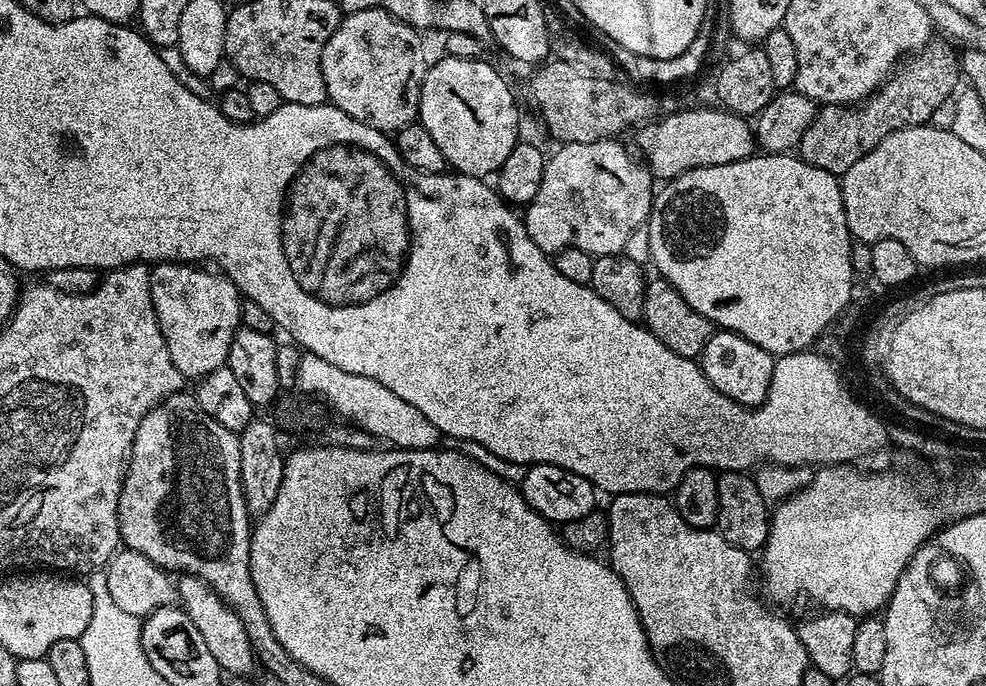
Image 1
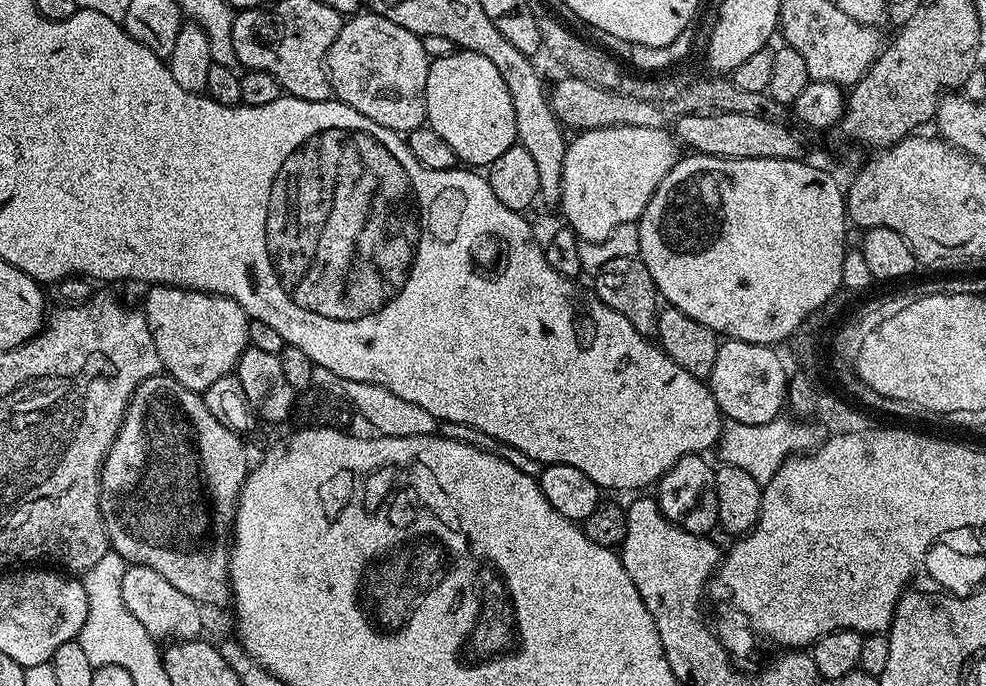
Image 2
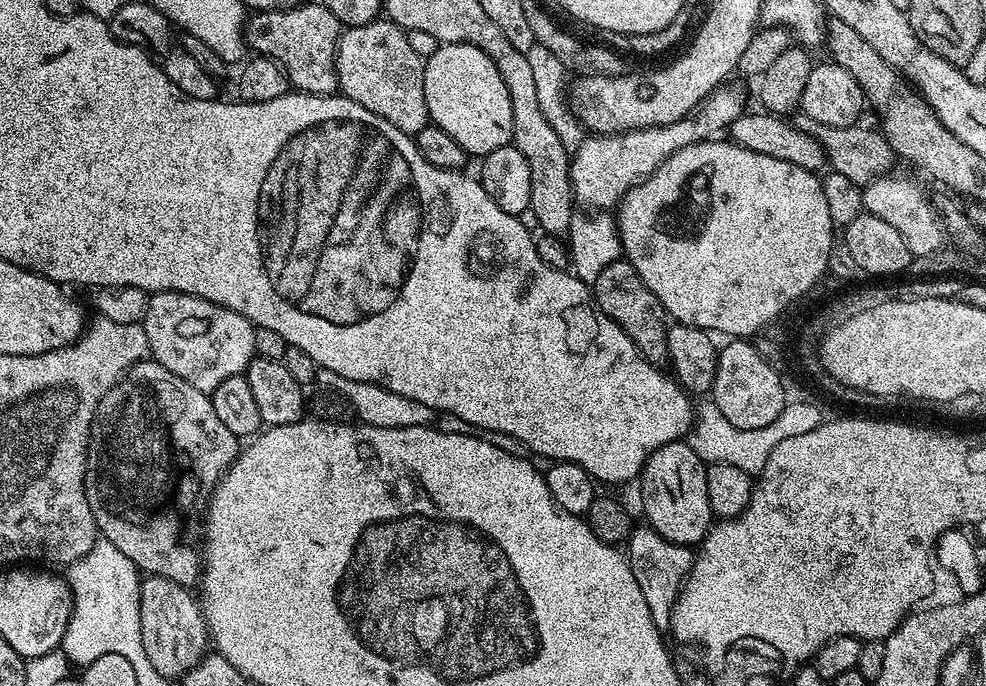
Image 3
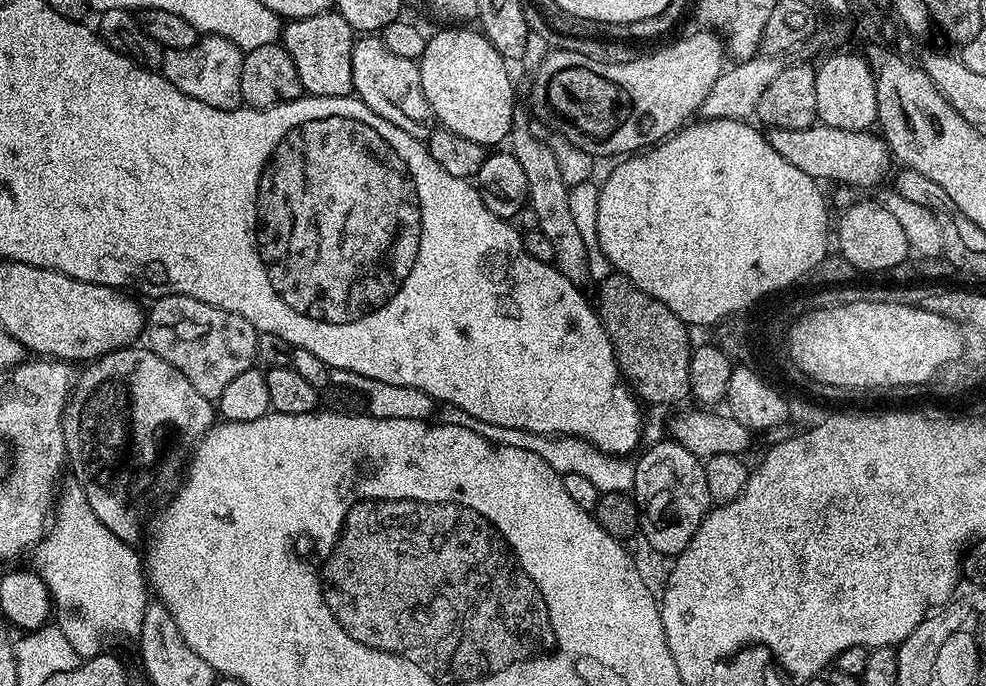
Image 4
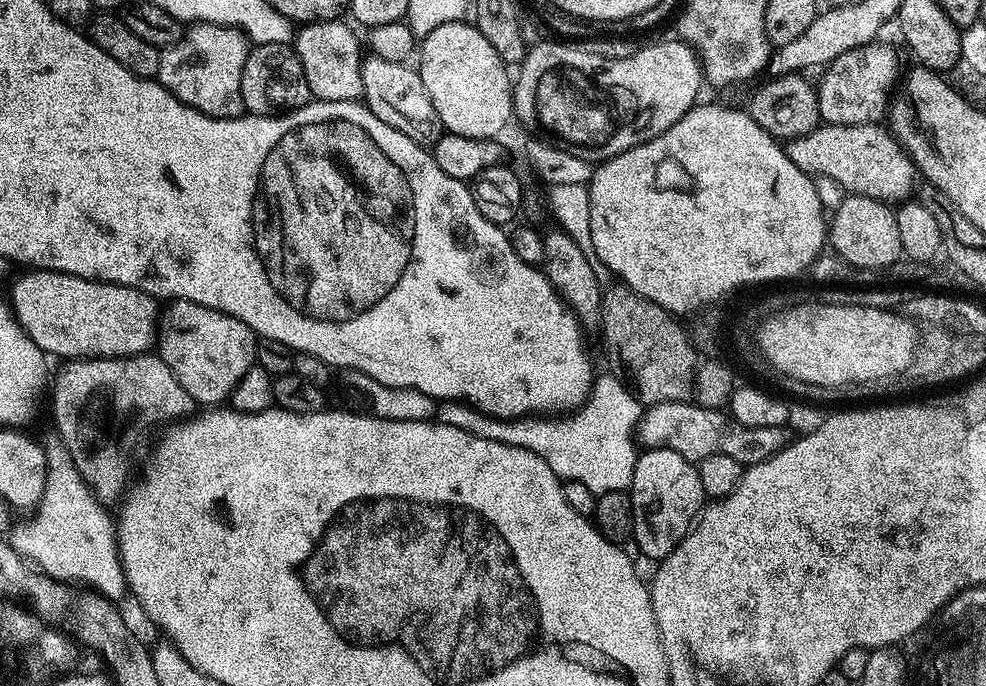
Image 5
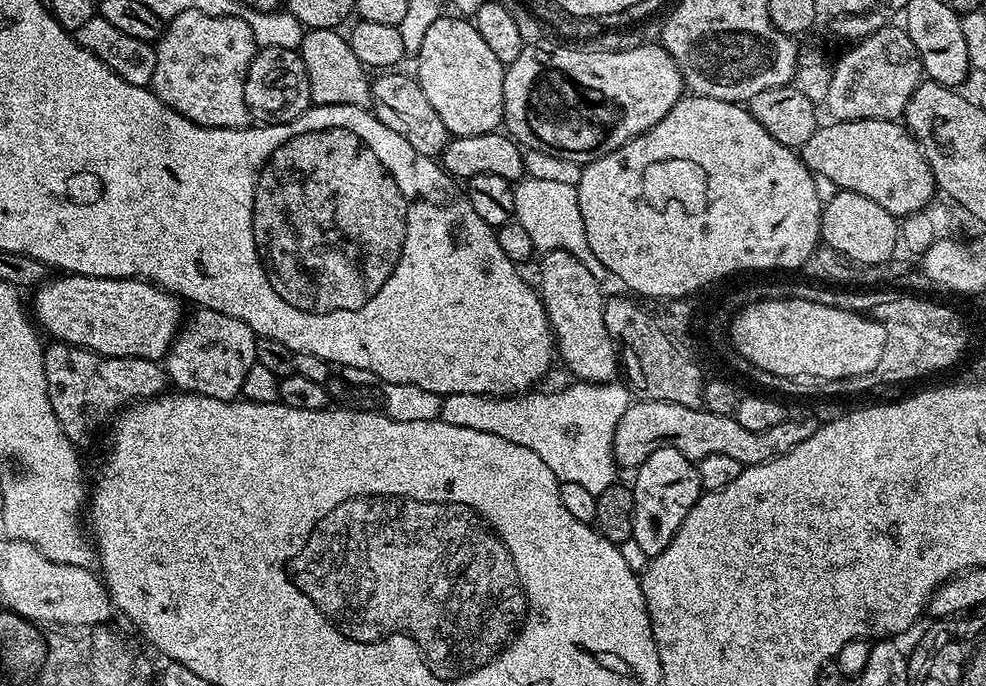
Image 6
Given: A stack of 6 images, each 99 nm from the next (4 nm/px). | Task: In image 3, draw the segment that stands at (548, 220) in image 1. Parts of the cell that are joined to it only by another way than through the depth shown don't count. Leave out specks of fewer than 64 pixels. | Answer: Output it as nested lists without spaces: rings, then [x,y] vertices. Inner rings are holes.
[[[732,83],[715,88],[695,112],[678,122],[670,122],[666,126],[635,128],[613,136],[592,134],[583,139],[580,148],[571,157],[572,195],[575,203],[584,210],[615,209],[620,199],[639,184],[643,177],[652,175],[659,164],[666,162],[666,158],[691,144],[723,137],[733,122],[746,111],[744,88]]]

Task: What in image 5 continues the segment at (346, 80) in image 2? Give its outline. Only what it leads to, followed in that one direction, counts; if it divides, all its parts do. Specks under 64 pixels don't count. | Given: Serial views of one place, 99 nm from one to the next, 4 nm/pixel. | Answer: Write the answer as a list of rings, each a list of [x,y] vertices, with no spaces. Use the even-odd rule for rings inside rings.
[[[369,55],[360,65],[362,70],[363,103],[375,116],[382,118],[386,126],[394,126],[394,130],[402,130],[406,138],[414,142],[431,146],[445,131],[445,126],[438,118],[438,110],[434,110],[434,102],[430,94],[426,94],[426,86],[422,82],[419,71],[408,64],[386,62],[386,58]]]

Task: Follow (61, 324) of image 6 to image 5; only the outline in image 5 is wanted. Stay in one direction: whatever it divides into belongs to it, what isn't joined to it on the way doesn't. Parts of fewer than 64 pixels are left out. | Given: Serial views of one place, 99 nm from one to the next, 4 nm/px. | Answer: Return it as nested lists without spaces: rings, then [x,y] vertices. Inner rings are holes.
[[[25,271],[25,276],[13,279],[10,307],[22,330],[49,357],[65,356],[65,361],[105,360],[111,356],[139,356],[153,347],[158,336],[158,307],[153,297],[137,288],[121,284],[104,284],[65,272]]]

